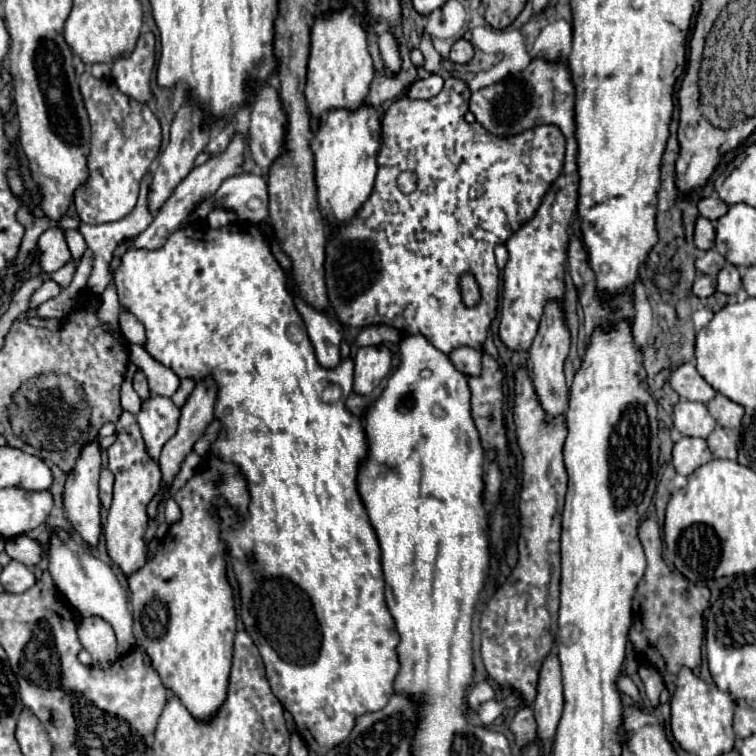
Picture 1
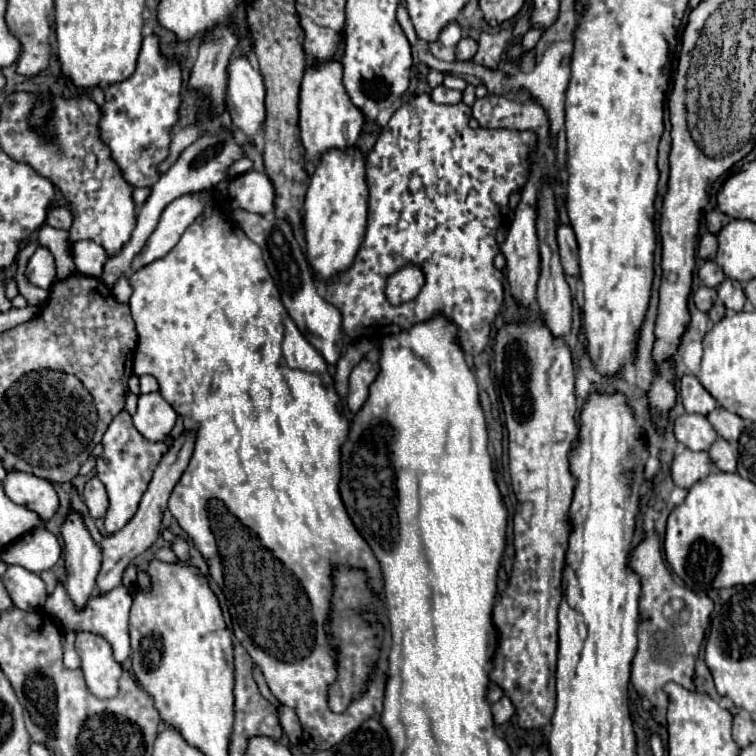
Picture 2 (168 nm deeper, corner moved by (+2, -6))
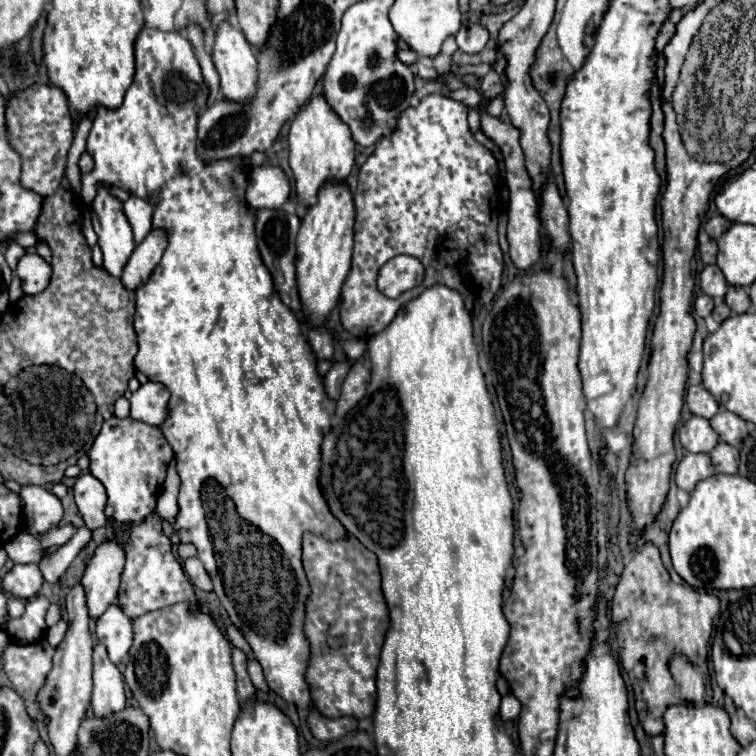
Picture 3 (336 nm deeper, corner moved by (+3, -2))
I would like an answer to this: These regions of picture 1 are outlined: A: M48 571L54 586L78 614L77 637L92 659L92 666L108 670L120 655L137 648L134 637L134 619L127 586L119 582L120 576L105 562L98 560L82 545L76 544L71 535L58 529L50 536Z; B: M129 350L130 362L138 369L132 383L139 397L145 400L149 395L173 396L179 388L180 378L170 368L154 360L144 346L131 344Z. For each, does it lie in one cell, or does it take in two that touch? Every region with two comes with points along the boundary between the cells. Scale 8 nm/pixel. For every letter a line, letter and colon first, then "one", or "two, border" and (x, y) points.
A: two, border (79, 618), (87, 616), (102, 617), (114, 631), (116, 652), (119, 655)
B: two, border (138, 369), (145, 376), (147, 389), (150, 394)

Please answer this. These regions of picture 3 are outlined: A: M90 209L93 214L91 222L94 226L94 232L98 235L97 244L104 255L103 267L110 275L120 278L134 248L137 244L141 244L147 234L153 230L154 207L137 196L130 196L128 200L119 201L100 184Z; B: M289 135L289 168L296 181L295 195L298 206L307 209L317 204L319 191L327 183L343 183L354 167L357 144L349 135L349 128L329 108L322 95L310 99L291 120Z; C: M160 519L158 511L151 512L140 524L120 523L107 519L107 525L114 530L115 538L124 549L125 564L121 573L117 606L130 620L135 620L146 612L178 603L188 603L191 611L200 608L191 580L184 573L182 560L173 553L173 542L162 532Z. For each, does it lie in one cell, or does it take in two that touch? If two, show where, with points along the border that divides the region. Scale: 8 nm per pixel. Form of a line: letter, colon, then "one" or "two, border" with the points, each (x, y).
A: two, border (121, 201), (121, 211), (137, 243)
B: one
C: one

